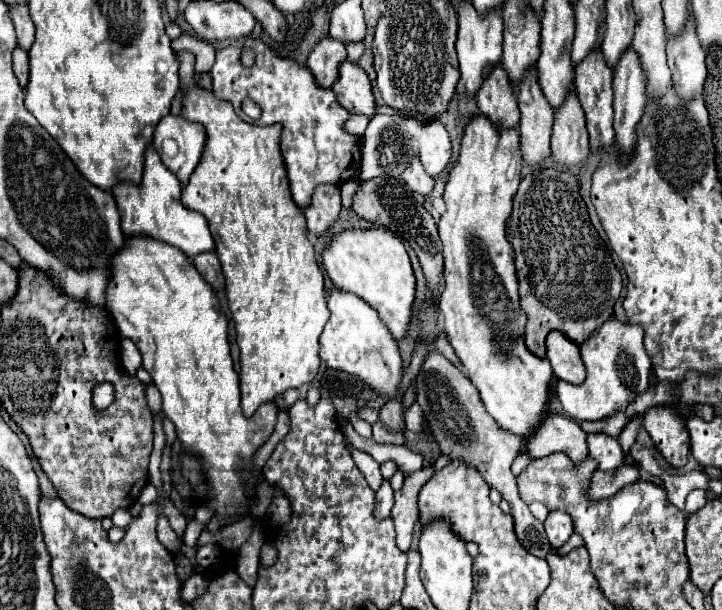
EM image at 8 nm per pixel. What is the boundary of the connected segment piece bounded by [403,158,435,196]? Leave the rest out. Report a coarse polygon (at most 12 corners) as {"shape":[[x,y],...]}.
{"shape":[[417,158],[403,172],[413,192],[427,196],[435,188],[435,178],[423,170]]}

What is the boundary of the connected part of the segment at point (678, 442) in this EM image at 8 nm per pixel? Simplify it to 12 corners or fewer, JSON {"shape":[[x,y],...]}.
{"shape":[[663,406],[645,412],[643,426],[673,468],[689,456],[683,418]]}

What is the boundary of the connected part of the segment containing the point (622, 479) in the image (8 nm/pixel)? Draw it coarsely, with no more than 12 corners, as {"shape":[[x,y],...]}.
{"shape":[[633,462],[615,474],[595,470],[585,498],[611,498],[623,486],[639,480]]}

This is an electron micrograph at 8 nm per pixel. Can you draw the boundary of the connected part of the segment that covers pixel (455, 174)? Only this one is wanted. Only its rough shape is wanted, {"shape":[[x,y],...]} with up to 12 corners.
{"shape":[[465,126],[439,220],[443,330],[527,438],[555,376],[525,346],[507,220],[517,130]]}

